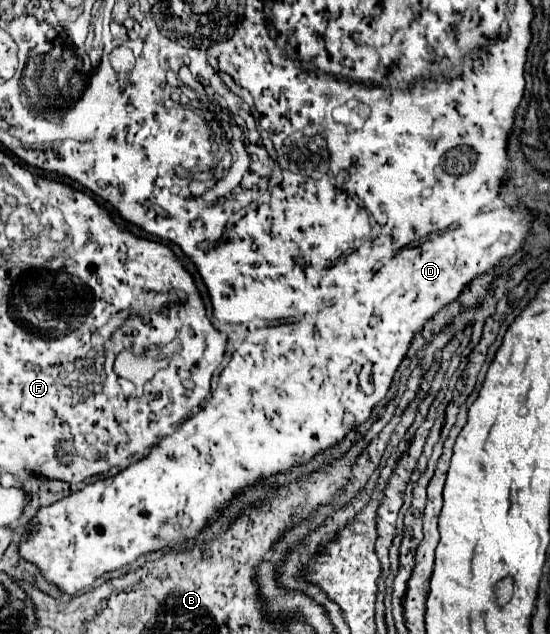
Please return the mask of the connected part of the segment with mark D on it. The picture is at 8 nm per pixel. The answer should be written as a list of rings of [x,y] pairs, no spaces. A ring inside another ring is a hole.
[[[514,204],[514,206],[504,206],[504,208],[496,208],[488,214],[482,214],[476,218],[476,214],[456,224],[452,224],[456,228],[452,230],[446,230],[434,238],[428,238],[426,242],[414,246],[414,248],[406,248],[402,250],[398,256],[394,256],[386,266],[382,266],[374,278],[368,282],[368,286],[364,290],[358,290],[352,298],[344,300],[344,302],[338,302],[338,304],[332,304],[324,310],[320,310],[318,314],[310,316],[310,318],[304,318],[304,320],[298,320],[294,324],[278,324],[278,326],[266,326],[266,328],[258,328],[254,330],[252,334],[246,336],[246,340],[242,342],[242,346],[232,354],[232,360],[228,362],[228,366],[220,372],[220,378],[218,378],[218,386],[216,390],[212,392],[210,400],[204,404],[204,408],[194,414],[192,418],[188,418],[178,430],[174,430],[174,434],[168,434],[166,438],[162,438],[162,442],[158,442],[146,458],[138,460],[138,462],[132,462],[128,468],[124,468],[122,472],[118,472],[116,476],[112,478],[106,478],[106,480],[98,480],[98,482],[92,482],[88,486],[84,486],[84,490],[76,490],[72,492],[70,496],[62,498],[62,500],[56,500],[48,506],[42,506],[34,520],[30,520],[32,524],[32,534],[22,540],[18,544],[18,554],[22,560],[26,562],[32,562],[34,566],[38,566],[42,578],[50,584],[54,584],[62,594],[70,594],[74,596],[76,592],[88,588],[94,584],[96,578],[100,578],[104,572],[112,572],[112,570],[120,570],[124,568],[126,564],[130,562],[136,562],[140,554],[146,554],[146,552],[154,552],[154,550],[162,550],[162,548],[172,548],[172,546],[178,546],[180,542],[184,540],[190,540],[190,538],[196,538],[196,534],[200,530],[206,528],[206,522],[208,520],[214,520],[218,518],[220,510],[224,508],[224,504],[228,504],[234,494],[246,486],[250,486],[252,482],[260,480],[260,478],[272,478],[274,474],[282,472],[282,470],[288,470],[290,466],[296,466],[296,464],[302,464],[302,462],[308,462],[312,460],[318,452],[338,444],[346,432],[350,432],[352,428],[356,428],[358,424],[366,422],[372,408],[386,396],[388,388],[390,388],[390,382],[392,382],[392,376],[396,372],[396,368],[400,366],[400,362],[404,360],[406,356],[406,350],[410,346],[410,340],[412,336],[424,326],[424,322],[436,314],[442,306],[450,304],[452,300],[456,300],[456,296],[462,292],[462,288],[466,284],[470,284],[478,274],[490,270],[492,266],[496,266],[502,258],[508,258],[512,254],[516,254],[518,250],[522,250],[524,242],[526,242],[526,234],[532,226],[532,212],[524,206],[524,204]],[[364,362],[372,362],[372,386],[374,386],[374,392],[370,396],[362,394],[360,388],[358,388],[358,372],[362,368]]]

